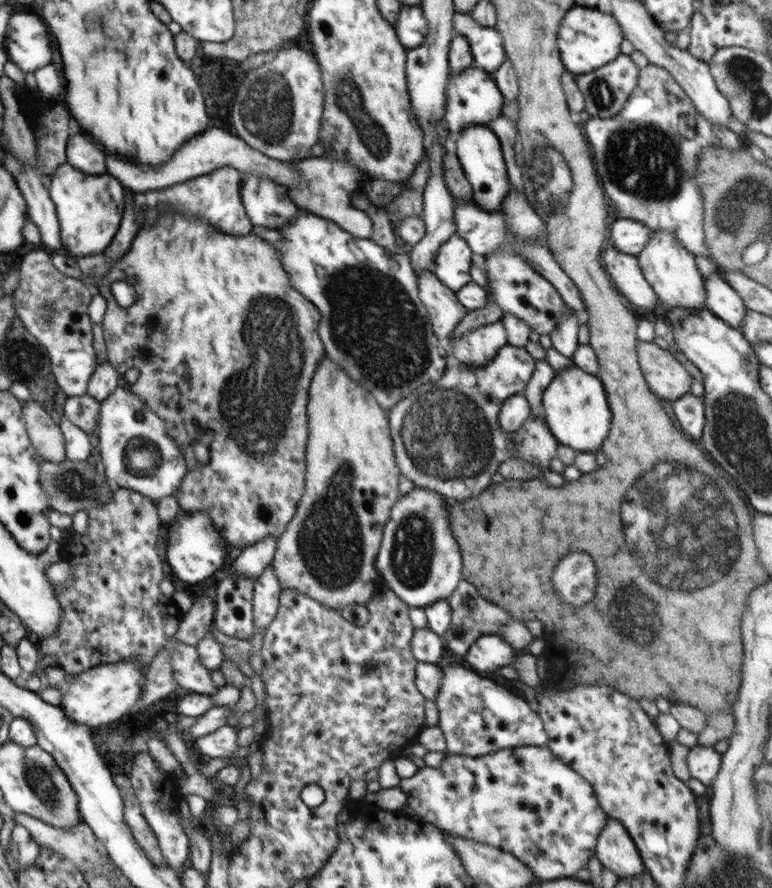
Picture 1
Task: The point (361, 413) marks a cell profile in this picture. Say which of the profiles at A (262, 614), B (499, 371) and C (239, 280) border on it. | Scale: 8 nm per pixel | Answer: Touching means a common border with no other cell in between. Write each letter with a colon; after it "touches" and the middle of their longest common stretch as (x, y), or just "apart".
A: touches (275, 576)
B: touches (393, 446)
C: touches (306, 445)

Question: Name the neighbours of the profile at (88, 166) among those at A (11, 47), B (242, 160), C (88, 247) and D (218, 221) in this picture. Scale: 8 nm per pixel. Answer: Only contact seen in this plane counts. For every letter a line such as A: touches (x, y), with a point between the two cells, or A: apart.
A: apart
B: touches (98, 148)
C: touches (84, 171)
D: apart

